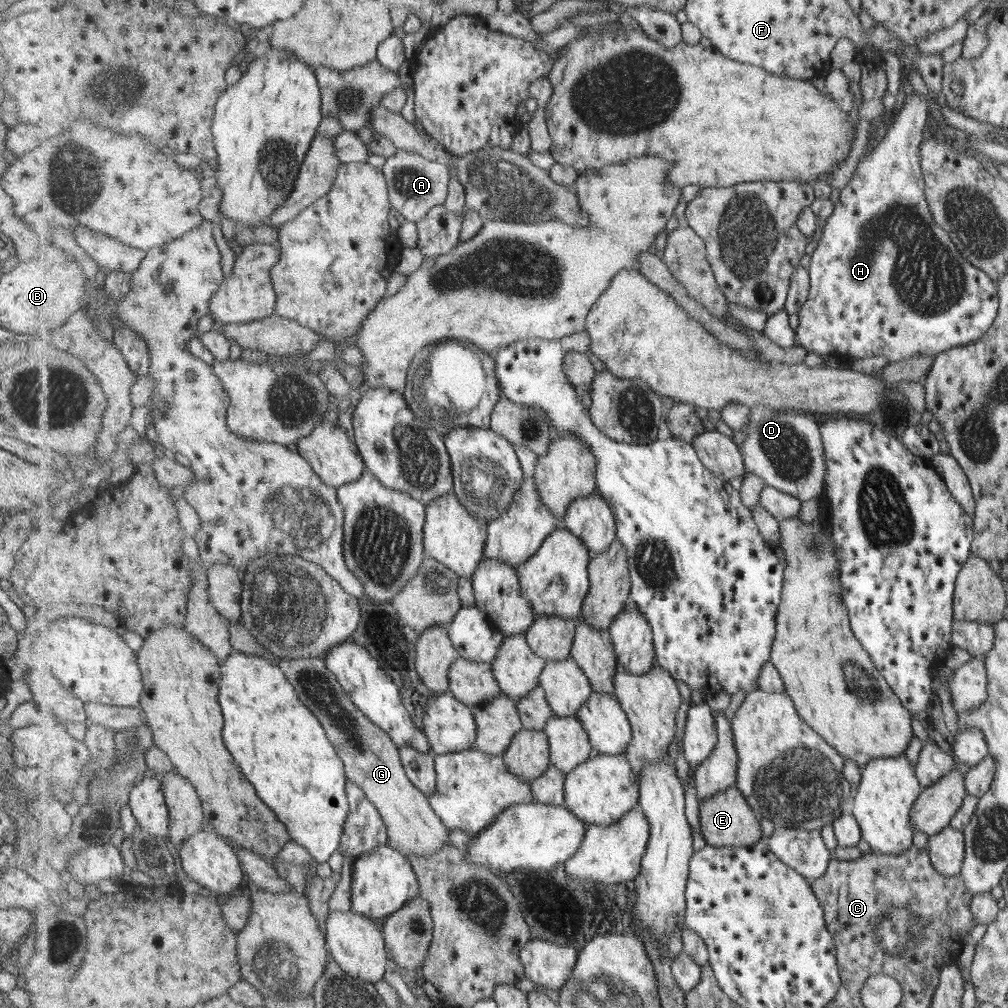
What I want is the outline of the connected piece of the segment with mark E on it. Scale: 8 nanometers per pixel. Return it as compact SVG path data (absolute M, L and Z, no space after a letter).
M736 785L707 797L700 804L700 830L708 845L711 846L754 846L763 838L763 830L758 819L759 816Z

